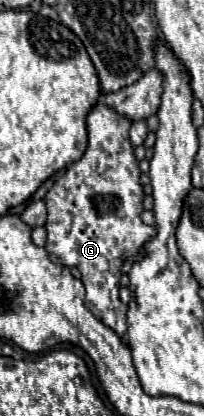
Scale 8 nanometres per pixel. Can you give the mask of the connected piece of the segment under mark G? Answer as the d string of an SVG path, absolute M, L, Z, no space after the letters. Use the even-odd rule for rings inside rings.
M100 102L92 108L88 114L88 148L84 156L70 164L46 194L48 240L44 246L54 262L80 270L86 288L86 308L120 338L126 334L128 312L128 306L118 298L120 268L156 234L152 226L140 220L144 210L142 184L138 182L140 168L128 140L128 128L130 122L106 104ZM122 188L128 192L126 196L122 196Z

